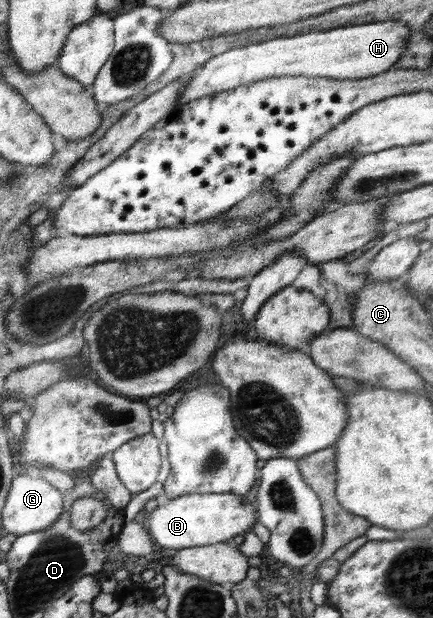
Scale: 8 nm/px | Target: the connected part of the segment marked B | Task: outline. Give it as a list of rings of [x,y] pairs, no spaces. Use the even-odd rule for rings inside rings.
[[[187,493],[175,499],[166,499],[163,495],[157,498],[159,506],[147,517],[147,531],[152,541],[161,549],[182,550],[188,547],[213,545],[221,541],[229,541],[235,535],[245,533],[255,525],[255,506],[248,502],[246,495],[237,494],[195,494]]]

